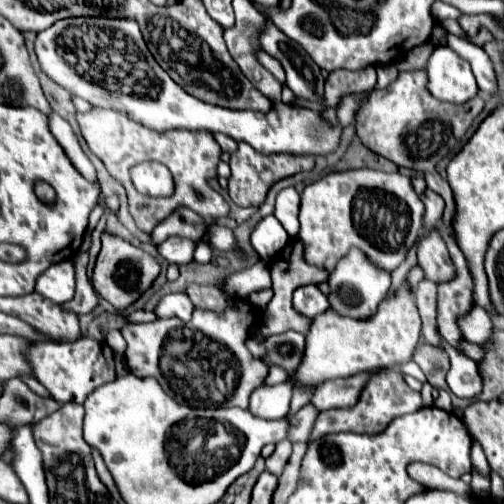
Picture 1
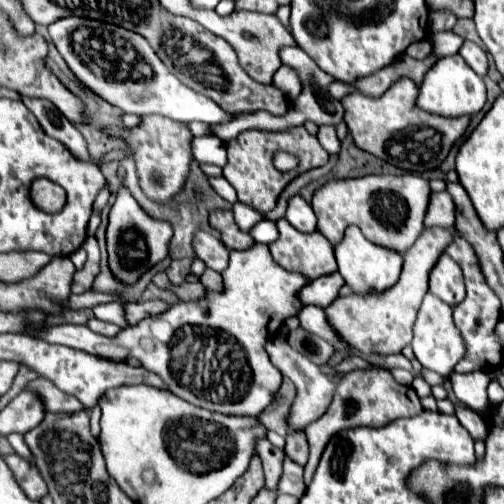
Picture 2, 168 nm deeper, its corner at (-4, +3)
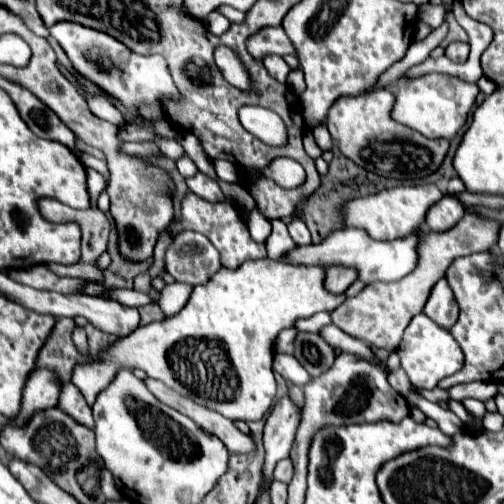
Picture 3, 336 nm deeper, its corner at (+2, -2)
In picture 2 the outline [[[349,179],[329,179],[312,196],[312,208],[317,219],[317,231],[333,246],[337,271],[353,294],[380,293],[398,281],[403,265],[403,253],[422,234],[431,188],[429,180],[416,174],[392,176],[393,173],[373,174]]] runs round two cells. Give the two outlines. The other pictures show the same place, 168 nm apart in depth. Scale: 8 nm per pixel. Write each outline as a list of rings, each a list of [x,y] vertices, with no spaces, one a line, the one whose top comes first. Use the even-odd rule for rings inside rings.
[[[373,174],[349,179],[329,179],[312,196],[317,231],[337,247],[350,225],[356,225],[365,238],[377,246],[405,253],[422,234],[431,188],[429,180],[416,174],[392,176]]]
[[[350,225],[345,230],[342,242],[337,247],[333,247],[333,250],[337,271],[339,275],[342,275],[345,284],[350,286],[353,294],[366,295],[384,292],[399,279],[403,265],[403,253],[370,242],[356,225]]]

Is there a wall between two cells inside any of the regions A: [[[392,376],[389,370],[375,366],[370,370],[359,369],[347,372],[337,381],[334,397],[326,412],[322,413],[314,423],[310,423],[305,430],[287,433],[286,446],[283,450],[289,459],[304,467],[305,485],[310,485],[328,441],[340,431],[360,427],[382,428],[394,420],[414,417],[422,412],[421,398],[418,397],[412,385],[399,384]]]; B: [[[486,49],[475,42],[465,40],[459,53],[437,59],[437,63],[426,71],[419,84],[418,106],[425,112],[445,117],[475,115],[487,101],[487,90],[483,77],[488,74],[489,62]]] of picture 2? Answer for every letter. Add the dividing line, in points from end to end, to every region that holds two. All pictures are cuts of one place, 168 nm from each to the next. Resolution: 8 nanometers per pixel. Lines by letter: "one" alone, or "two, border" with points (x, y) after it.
A: two, border (303, 430), (308, 445), (308, 457), (304, 466)
B: two, border (459, 53), (470, 66), (482, 77)

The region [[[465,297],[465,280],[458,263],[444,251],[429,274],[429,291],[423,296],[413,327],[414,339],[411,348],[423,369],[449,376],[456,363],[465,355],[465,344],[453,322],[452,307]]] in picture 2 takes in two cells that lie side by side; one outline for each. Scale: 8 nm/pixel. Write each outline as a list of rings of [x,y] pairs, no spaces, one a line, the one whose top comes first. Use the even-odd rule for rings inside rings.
[[[444,251],[429,274],[429,292],[450,307],[465,297],[465,280],[458,263]]]
[[[429,291],[423,296],[413,332],[414,339],[411,340],[411,348],[423,369],[437,372],[443,377],[449,376],[456,363],[465,355],[465,344],[453,322],[452,307]]]

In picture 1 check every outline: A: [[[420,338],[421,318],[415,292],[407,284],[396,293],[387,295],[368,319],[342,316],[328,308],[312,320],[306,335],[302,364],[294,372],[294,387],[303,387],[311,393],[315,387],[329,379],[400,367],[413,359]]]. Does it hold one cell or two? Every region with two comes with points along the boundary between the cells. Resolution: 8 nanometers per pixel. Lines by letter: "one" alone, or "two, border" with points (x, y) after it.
A: one

